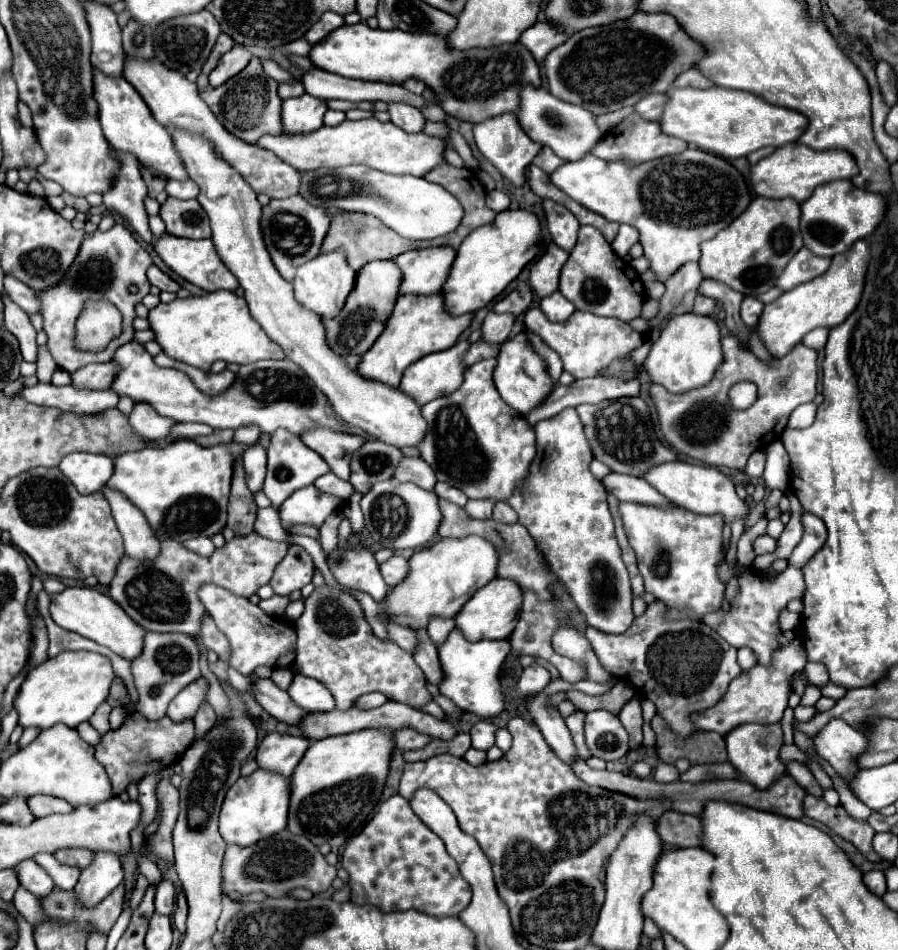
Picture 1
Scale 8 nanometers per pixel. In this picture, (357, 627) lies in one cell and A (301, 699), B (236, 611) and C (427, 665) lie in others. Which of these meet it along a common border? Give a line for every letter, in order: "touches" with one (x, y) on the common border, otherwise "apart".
A: touches (322, 685)
B: touches (295, 643)
C: touches (418, 667)

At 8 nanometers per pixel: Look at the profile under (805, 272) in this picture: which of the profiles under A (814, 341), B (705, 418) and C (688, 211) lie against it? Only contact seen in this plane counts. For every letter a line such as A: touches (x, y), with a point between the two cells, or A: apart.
A: apart
B: apart
C: apart

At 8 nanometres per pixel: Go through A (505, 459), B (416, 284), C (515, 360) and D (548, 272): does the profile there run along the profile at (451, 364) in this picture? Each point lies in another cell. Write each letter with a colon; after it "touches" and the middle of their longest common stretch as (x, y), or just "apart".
A: touches (447, 393)
B: apart
C: apart
D: apart

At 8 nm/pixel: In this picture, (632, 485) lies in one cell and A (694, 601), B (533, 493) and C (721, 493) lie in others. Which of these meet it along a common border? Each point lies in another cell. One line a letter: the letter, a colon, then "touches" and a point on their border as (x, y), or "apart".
A: touches (645, 503)
B: touches (603, 487)
C: touches (656, 490)

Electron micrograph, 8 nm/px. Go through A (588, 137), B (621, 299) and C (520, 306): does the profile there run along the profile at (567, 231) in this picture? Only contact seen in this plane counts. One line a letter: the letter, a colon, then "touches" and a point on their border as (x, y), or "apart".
A: apart
B: touches (576, 238)
C: apart

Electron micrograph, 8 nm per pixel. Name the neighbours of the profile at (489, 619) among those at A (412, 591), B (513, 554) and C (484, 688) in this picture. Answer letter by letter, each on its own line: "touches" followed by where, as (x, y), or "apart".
A: touches (474, 593)
B: touches (521, 601)
C: touches (478, 639)

